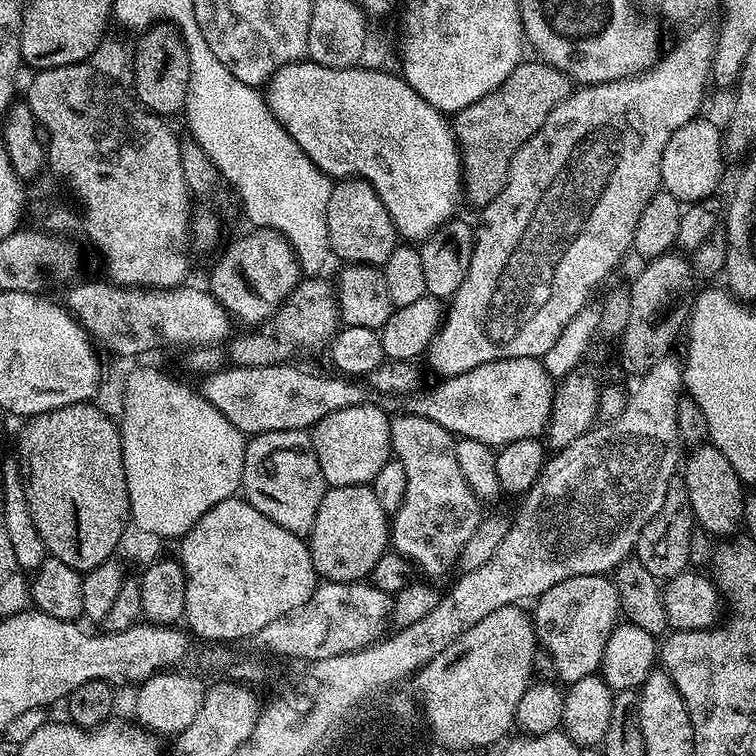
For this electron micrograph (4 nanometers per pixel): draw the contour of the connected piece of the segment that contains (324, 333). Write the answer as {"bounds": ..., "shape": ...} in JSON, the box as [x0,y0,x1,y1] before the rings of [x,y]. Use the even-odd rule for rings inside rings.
{"bounds":[226,278,338,368],"shape":[[[304,278],[296,285],[296,289],[288,296],[287,301],[271,317],[274,336],[264,332],[248,332],[245,336],[233,335],[227,341],[226,360],[233,368],[253,368],[254,366],[270,366],[283,364],[289,359],[292,348],[300,348],[303,344],[320,344],[329,339],[338,328],[338,309],[334,288],[324,278]]]}

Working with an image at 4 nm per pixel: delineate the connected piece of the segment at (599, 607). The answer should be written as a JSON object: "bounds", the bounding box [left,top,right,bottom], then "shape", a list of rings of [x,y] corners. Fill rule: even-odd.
{"bounds":[535,574,620,686],"shape":[[[604,574],[566,578],[566,582],[550,586],[535,604],[536,638],[539,647],[553,659],[559,683],[567,686],[593,675],[601,667],[608,635],[618,623],[620,603],[611,579]]]}

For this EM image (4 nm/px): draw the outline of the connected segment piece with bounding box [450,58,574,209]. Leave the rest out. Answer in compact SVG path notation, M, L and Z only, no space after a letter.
M539 59L530 60L521 62L510 78L502 82L502 86L455 113L451 121L452 135L459 149L459 167L462 169L462 196L476 204L477 209L485 208L500 193L516 151L573 91L573 81L564 73Z

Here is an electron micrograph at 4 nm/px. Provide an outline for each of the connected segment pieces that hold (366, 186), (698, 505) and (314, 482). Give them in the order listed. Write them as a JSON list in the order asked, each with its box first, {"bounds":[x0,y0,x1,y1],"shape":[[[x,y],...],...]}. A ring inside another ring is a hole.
[{"bounds":[326,178,398,266],"shape":[[[344,178],[339,182],[333,183],[332,193],[330,194],[330,202],[326,206],[326,226],[328,227],[328,237],[330,238],[330,246],[332,247],[333,253],[338,257],[341,256],[341,261],[344,262],[357,262],[359,264],[371,264],[373,266],[383,266],[386,261],[390,258],[390,254],[398,246],[398,233],[394,222],[392,221],[392,216],[386,210],[386,206],[382,202],[382,198],[374,190],[374,186],[369,182],[369,180],[363,180],[361,178]]]},{"bounds":[682,442,744,534],"shape":[[[705,442],[693,447],[689,452],[692,453],[689,456],[687,453],[682,464],[682,479],[686,486],[686,494],[690,494],[690,506],[695,523],[711,534],[733,533],[730,531],[735,526],[737,528],[744,514],[744,492],[740,476],[734,470],[734,466],[726,462],[726,454],[713,448],[711,443]]]},{"bounds":[241,430,328,538],"shape":[[[274,430],[251,437],[245,446],[241,482],[243,499],[254,510],[301,538],[311,533],[318,506],[328,489],[314,454],[312,437],[304,430]]]}]

